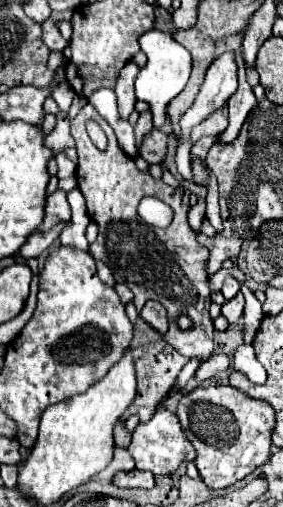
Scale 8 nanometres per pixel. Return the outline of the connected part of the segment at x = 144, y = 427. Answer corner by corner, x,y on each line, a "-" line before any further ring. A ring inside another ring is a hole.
157,409
151,421
139,423
137,429
133,431
133,441
127,449
129,449
131,457
135,459
139,471
149,471
149,473
161,475
161,477
171,477
183,463
195,461
195,457
197,457
193,445
185,437
185,433
177,421
177,415
169,409

